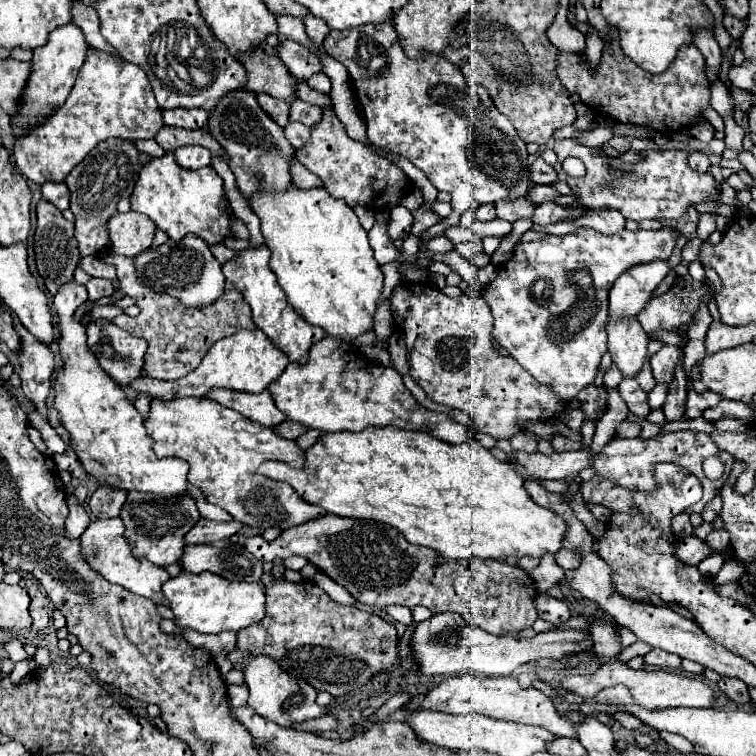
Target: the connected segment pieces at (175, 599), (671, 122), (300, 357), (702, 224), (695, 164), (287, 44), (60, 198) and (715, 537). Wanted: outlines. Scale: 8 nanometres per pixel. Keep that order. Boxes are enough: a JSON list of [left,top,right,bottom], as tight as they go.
[[163,571,265,633],[557,27,709,133],[223,245,325,363],[697,213,715,241],[689,153,711,171],[275,39,321,79],[41,183,69,211],[705,529,729,553]]

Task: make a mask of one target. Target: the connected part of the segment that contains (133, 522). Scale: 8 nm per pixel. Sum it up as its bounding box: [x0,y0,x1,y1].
[121,491,199,565]

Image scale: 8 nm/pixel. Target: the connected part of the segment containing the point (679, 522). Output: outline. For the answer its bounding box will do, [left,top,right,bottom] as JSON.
[671,513,693,537]

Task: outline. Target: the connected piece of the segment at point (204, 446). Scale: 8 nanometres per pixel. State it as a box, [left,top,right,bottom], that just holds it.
[147,397,323,529]

